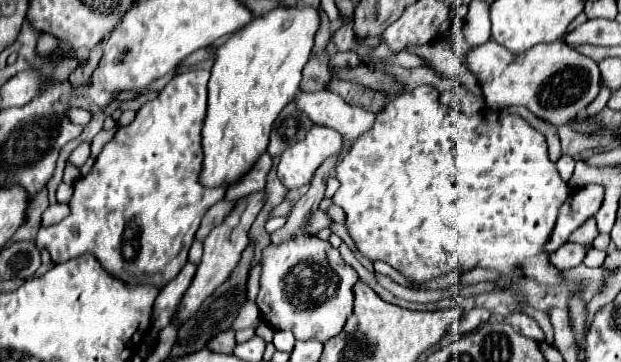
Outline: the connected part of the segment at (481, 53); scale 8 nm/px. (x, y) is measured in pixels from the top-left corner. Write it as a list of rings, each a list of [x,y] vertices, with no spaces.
[[[489,39],[465,55],[465,67],[477,77],[489,109],[523,105],[539,119],[557,127],[577,119],[601,89],[597,63],[565,41],[533,47],[523,59],[515,59],[505,47]]]

